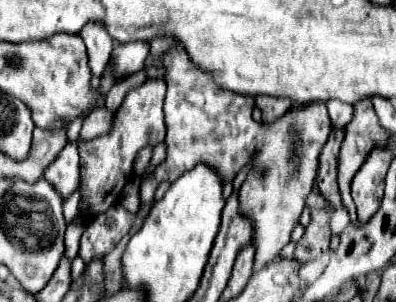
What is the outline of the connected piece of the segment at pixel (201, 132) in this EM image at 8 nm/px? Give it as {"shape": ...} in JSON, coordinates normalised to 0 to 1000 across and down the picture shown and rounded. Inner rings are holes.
{"shape":[[[452,146],[437,149],[412,189],[422,275],[422,520],[381,586],[361,593],[356,666],[386,666],[402,599],[437,606],[462,573],[482,566],[503,533],[543,553],[573,599],[588,593],[634,520],[644,520],[639,560],[604,632],[604,666],[614,666],[614,705],[634,705],[634,725],[644,732],[644,897],[654,897],[705,844],[715,811],[730,805],[730,778],[770,685],[770,652],[785,639],[785,613],[801,579],[795,513],[806,533],[806,507],[836,440],[826,354],[780,348],[770,361],[735,361],[694,407],[664,414],[639,401],[639,318],[553,295],[523,242],[503,242],[503,228],[477,209],[482,202],[467,162]],[[659,553],[679,560],[664,586],[649,573]]]}

